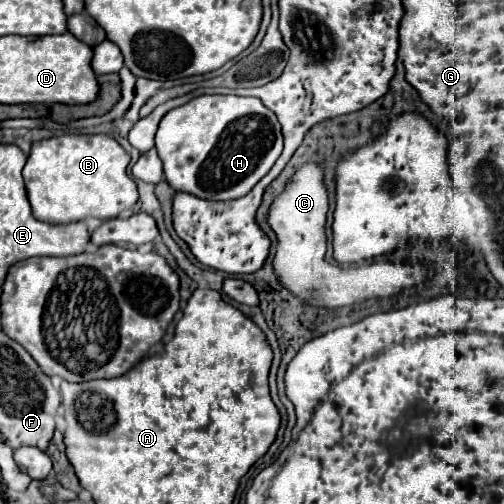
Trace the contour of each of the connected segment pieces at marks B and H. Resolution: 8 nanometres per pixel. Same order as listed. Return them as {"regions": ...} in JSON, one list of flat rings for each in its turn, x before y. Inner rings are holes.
{"regions":[[[63,134,63,136,33,142,27,164,23,168,27,198,29,198,33,216,43,222,67,224,67,222,83,220,87,216,109,220,109,218,117,218,123,210,131,210,139,200,139,194,137,194,135,180,127,176,129,160,131,160,129,154,107,134]],[[217,94,217,96,197,96,183,106,169,110,159,122,155,148,143,152,141,158,135,162,131,170,135,178,157,184,165,172,165,180,177,192,189,192,205,200,233,200,237,196,245,196,245,192,249,192,271,170,271,166,275,164,275,160,283,150,283,136,277,116,269,108,265,108,261,100]]]}

